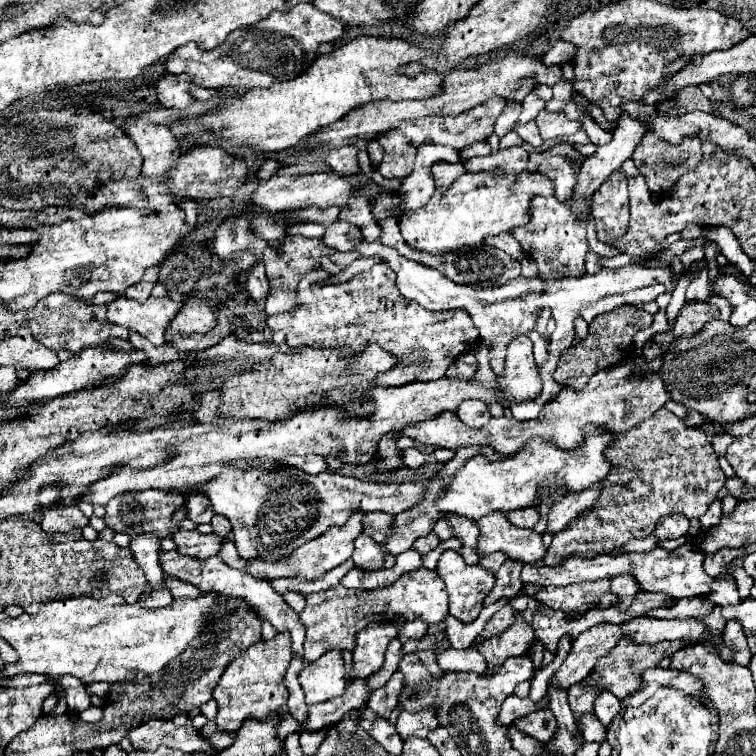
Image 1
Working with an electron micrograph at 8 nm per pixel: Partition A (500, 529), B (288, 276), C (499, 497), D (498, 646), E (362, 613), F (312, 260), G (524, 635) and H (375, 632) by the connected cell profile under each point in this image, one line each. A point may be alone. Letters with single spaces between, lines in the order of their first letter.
A
B F
C
D G
E
H

